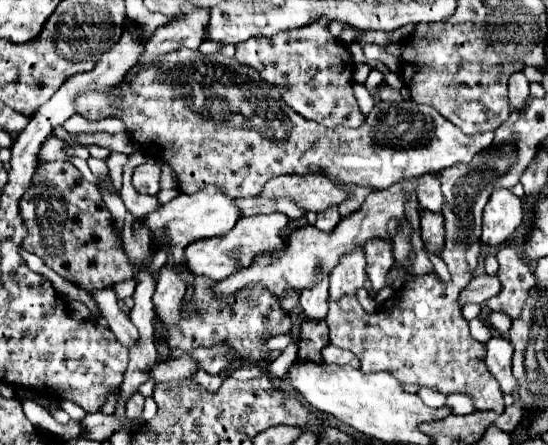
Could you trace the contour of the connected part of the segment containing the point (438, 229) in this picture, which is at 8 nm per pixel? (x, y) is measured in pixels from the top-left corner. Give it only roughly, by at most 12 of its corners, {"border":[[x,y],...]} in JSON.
{"border":[[423,210],[421,240],[429,254],[445,246],[441,214]]}

